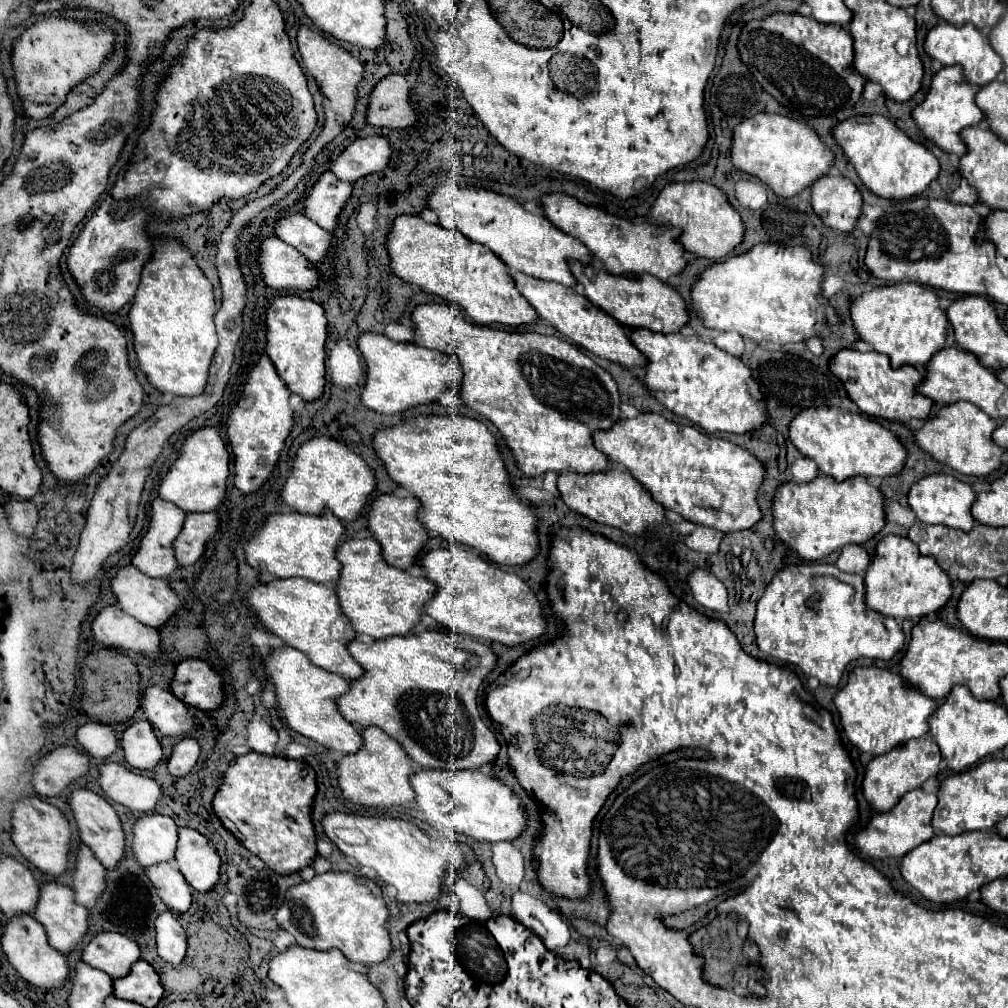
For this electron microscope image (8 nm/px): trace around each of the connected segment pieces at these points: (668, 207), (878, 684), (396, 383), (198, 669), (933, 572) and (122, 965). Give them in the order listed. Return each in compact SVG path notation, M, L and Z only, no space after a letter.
M674 182L668 184L652 208L652 220L658 224L672 224L684 230L682 244L688 252L708 258L708 260L722 260L730 254L736 246L744 240L744 222L734 206L728 202L724 192L706 182Z
M878 666L854 668L848 674L848 684L836 694L834 704L840 712L840 724L848 740L856 744L860 752L876 756L928 734L928 716L936 710L936 702L930 696L908 686L900 674Z
M362 334L358 348L368 366L368 380L362 388L362 402L380 414L402 414L420 404L430 404L440 398L442 392L460 392L462 368L460 360L452 354L428 350L418 344L392 342L380 334Z
M184 660L176 666L172 692L188 706L216 710L224 702L222 676L204 660Z
M886 536L878 548L876 558L866 570L866 604L892 618L922 618L938 612L952 598L952 582L948 574L932 560L918 552L916 544L904 536Z
M102 932L84 948L82 960L106 972L110 978L122 978L130 972L132 964L140 960L140 948L134 940L118 932Z

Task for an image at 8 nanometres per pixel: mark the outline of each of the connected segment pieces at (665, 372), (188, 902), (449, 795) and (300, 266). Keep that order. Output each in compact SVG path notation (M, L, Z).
M634 330L630 340L648 358L644 386L674 414L688 418L708 434L732 432L746 434L754 432L766 420L764 398L760 384L744 362L716 344L704 342L698 336L662 334L652 330Z
M156 864L146 868L150 882L158 890L158 896L164 900L168 908L172 908L178 914L184 914L190 910L194 900L194 890L186 882L186 878L178 872L176 864Z
M420 768L412 774L410 784L426 820L438 828L454 830L480 842L512 842L526 828L528 812L522 800L506 784L478 770L446 772Z
M268 238L260 246L260 270L268 286L278 290L316 290L318 270L290 244L280 238Z

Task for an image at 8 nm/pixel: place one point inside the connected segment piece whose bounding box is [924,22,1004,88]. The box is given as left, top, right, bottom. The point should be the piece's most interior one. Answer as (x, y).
(966, 46)

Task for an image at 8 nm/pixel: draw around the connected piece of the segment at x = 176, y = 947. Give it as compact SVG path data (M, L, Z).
M162 912L156 922L156 944L158 944L158 954L170 964L180 964L186 956L188 948L188 936L184 928L178 924L172 912Z

